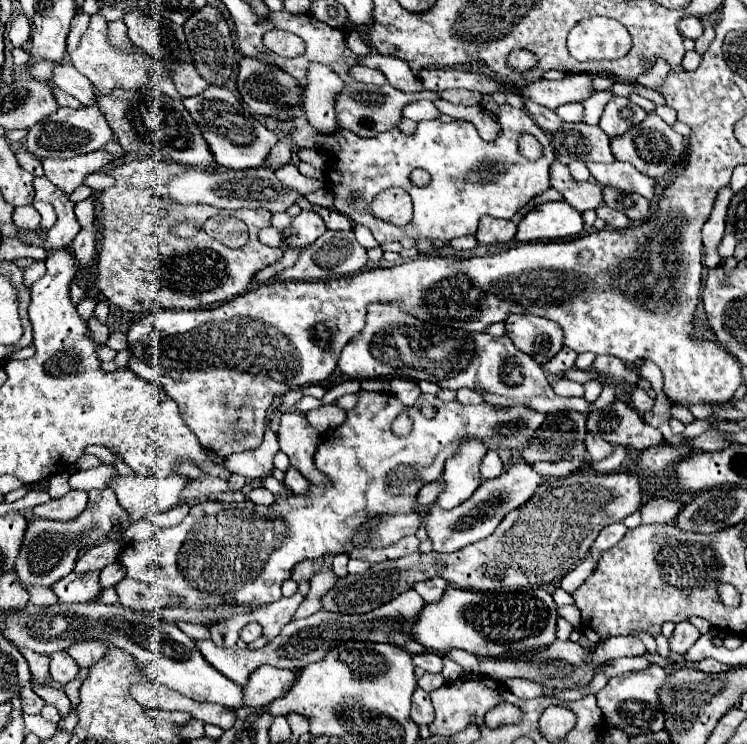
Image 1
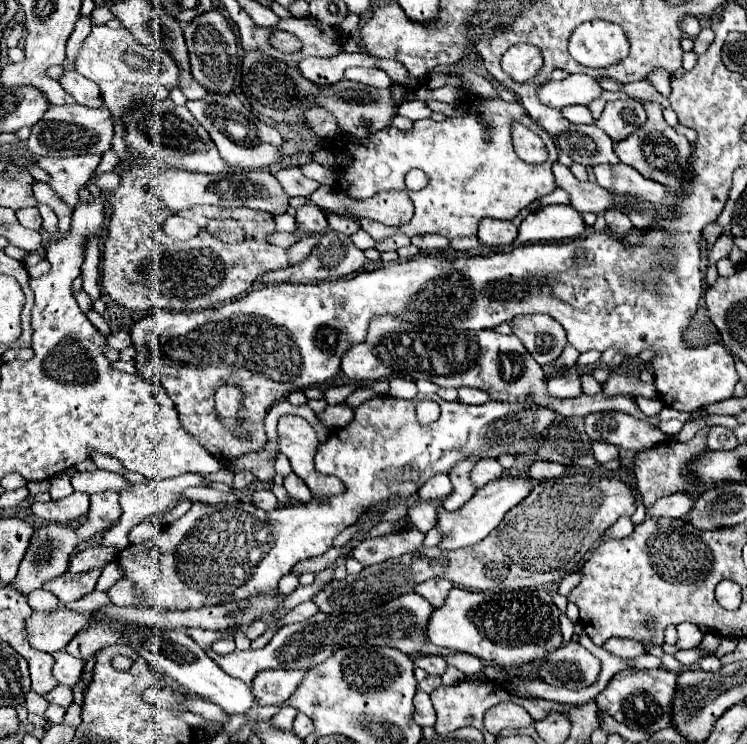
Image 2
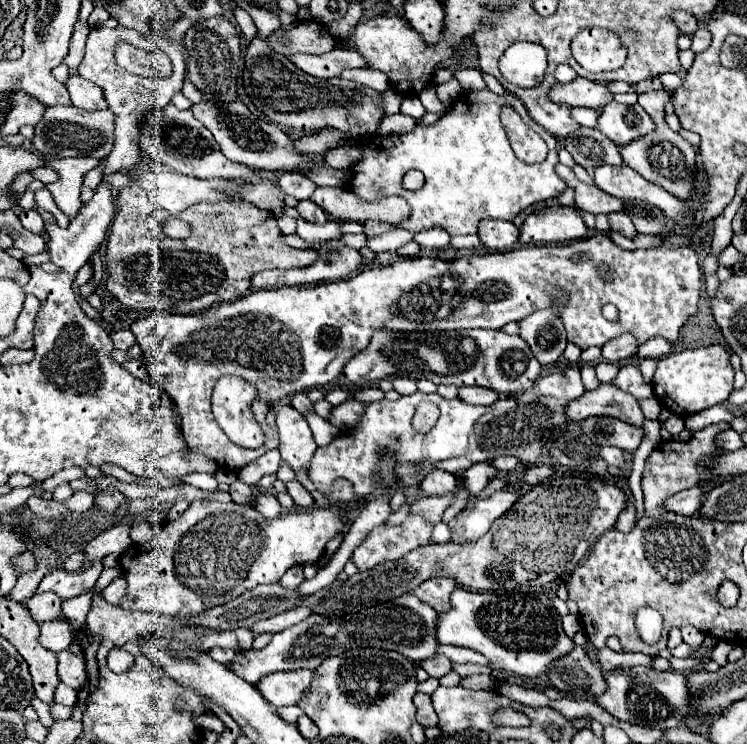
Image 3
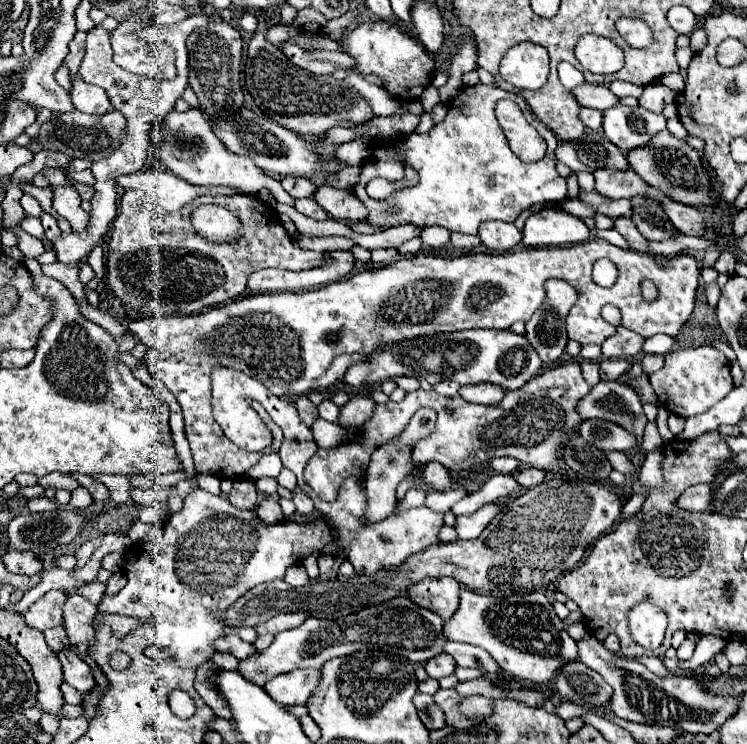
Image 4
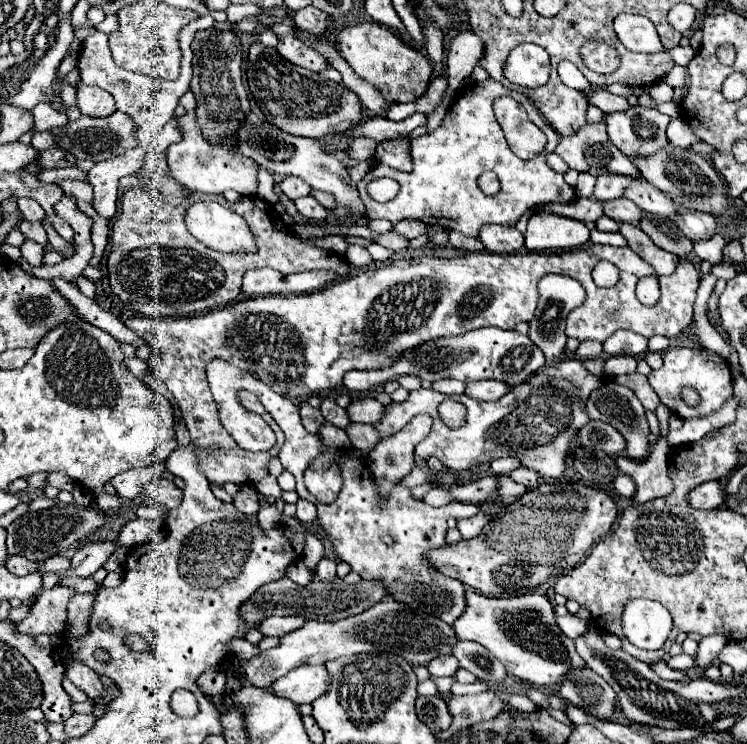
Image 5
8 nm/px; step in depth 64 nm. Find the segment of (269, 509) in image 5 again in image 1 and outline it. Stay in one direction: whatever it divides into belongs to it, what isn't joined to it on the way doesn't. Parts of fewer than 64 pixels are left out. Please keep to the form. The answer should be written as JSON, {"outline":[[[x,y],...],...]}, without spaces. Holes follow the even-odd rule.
{"outline":[[[252,488],[250,492],[248,492],[248,498],[254,502],[254,504],[264,504],[264,506],[268,506],[268,504],[272,504],[274,502],[274,494],[270,492],[270,490],[266,490],[266,488]]]}

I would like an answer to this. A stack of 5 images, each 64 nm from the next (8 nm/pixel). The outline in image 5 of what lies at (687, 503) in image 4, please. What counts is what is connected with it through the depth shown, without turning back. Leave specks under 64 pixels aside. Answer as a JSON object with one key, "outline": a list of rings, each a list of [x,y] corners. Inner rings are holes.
{"outline":[[[704,482],[690,490],[688,504],[698,510],[714,510],[724,502],[724,486],[720,482]]]}

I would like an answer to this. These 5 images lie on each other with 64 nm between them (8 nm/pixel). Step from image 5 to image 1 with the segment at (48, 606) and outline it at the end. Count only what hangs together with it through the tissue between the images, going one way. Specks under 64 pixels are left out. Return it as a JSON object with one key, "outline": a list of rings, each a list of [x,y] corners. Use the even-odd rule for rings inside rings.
{"outline":[[[30,586],[28,594],[30,594],[30,602],[36,606],[52,606],[58,602],[56,594],[44,586]]]}

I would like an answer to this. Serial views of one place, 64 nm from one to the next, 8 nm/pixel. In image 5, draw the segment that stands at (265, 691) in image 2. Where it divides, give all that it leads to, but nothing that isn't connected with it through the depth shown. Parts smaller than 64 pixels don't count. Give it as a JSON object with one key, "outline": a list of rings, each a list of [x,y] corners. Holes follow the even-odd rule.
{"outline":[[[300,666],[276,680],[270,690],[278,698],[286,698],[294,704],[310,704],[316,700],[316,696],[324,694],[324,684],[326,684],[326,666]]]}

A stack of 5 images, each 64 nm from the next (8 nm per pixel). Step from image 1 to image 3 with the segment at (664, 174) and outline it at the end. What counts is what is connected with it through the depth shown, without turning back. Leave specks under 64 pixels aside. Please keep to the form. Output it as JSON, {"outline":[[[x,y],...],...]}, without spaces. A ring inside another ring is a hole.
{"outline":[[[656,90],[656,92],[640,94],[638,100],[640,100],[640,106],[650,114],[656,128],[652,132],[648,132],[646,136],[640,136],[640,138],[632,140],[630,144],[626,144],[624,148],[620,148],[620,156],[622,156],[624,164],[634,168],[648,182],[664,186],[666,192],[676,194],[676,198],[680,198],[680,200],[694,198],[696,196],[696,182],[694,182],[696,150],[678,132],[672,132],[668,128],[668,124],[664,122],[664,104],[670,100],[670,96],[662,90]]]}

